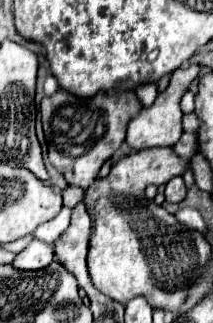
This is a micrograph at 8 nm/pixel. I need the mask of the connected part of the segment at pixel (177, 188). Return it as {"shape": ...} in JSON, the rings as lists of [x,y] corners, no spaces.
{"shape":[[[173,177],[165,185],[165,201],[169,201],[169,203],[181,203],[185,193],[187,193],[187,187],[185,187],[183,177]]]}

